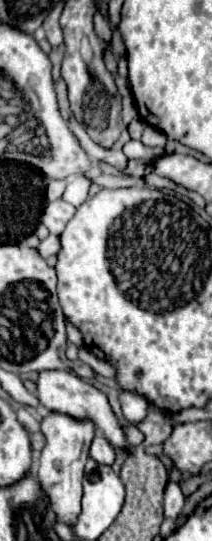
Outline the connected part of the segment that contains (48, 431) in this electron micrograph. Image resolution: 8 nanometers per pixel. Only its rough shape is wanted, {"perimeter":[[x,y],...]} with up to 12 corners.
{"perimeter":[[41,420],[47,444],[37,478],[57,520],[81,512],[91,420]]}

